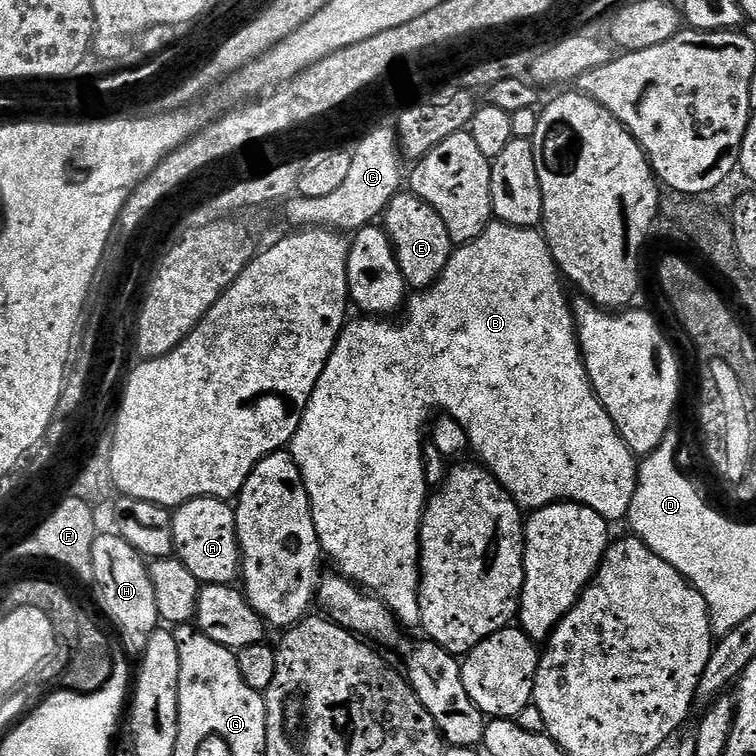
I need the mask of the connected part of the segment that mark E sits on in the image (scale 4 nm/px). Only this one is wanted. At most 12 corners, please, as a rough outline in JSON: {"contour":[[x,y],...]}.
{"contour":[[411,190],[382,227],[405,285],[431,288],[454,251],[438,210]]}

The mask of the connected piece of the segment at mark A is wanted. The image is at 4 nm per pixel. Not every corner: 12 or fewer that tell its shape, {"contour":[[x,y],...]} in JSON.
{"contour":[[203,496],[172,512],[175,559],[201,585],[242,572],[236,509]]}

